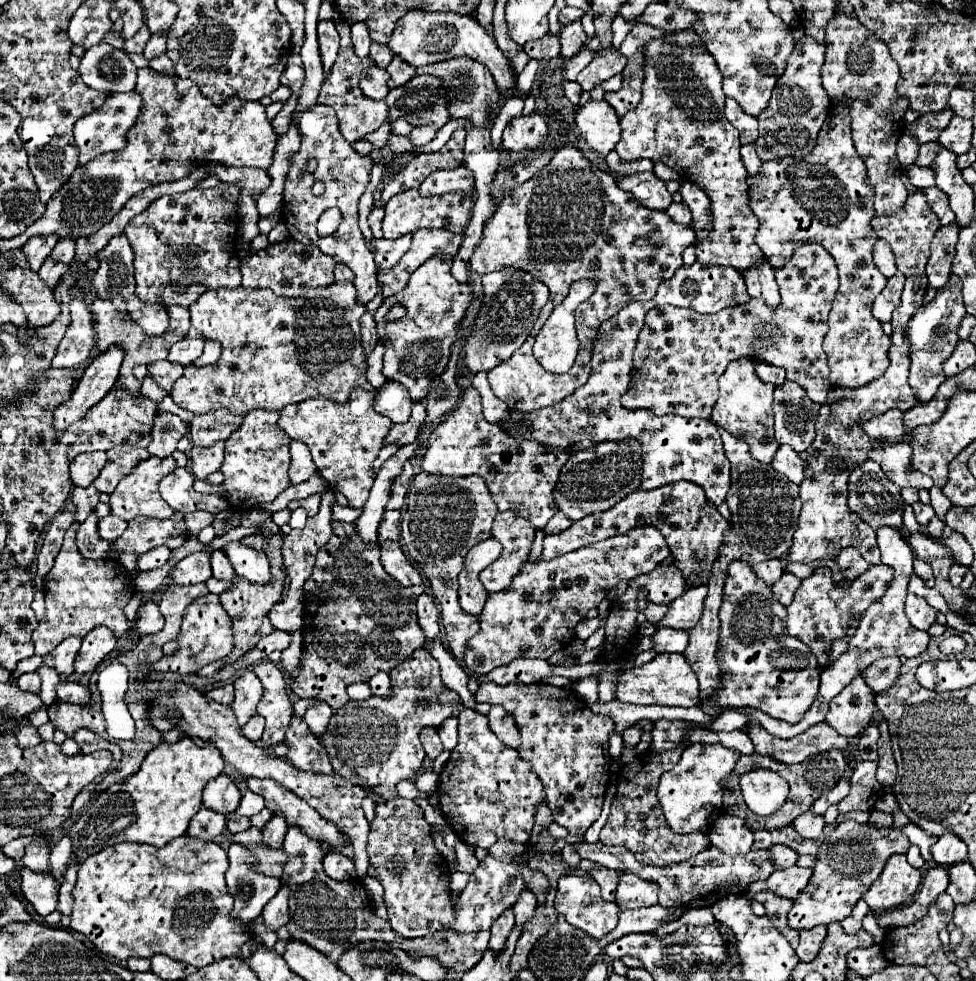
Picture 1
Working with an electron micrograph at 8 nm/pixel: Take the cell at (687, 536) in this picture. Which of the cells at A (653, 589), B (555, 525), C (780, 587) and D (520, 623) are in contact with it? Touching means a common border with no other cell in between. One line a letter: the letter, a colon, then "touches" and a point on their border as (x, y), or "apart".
A: touches (679, 572)
B: touches (561, 531)
C: apart
D: touches (611, 537)

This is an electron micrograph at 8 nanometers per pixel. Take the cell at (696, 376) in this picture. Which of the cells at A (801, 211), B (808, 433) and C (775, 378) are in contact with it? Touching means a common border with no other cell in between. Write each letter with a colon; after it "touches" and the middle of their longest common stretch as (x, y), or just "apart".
A: touches (832, 300)
B: touches (804, 391)
C: touches (774, 365)

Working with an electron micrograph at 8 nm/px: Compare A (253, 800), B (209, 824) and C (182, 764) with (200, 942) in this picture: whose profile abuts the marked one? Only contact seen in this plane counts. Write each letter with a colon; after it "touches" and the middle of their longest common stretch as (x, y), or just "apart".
A: apart
B: touches (198, 838)
C: touches (133, 841)

